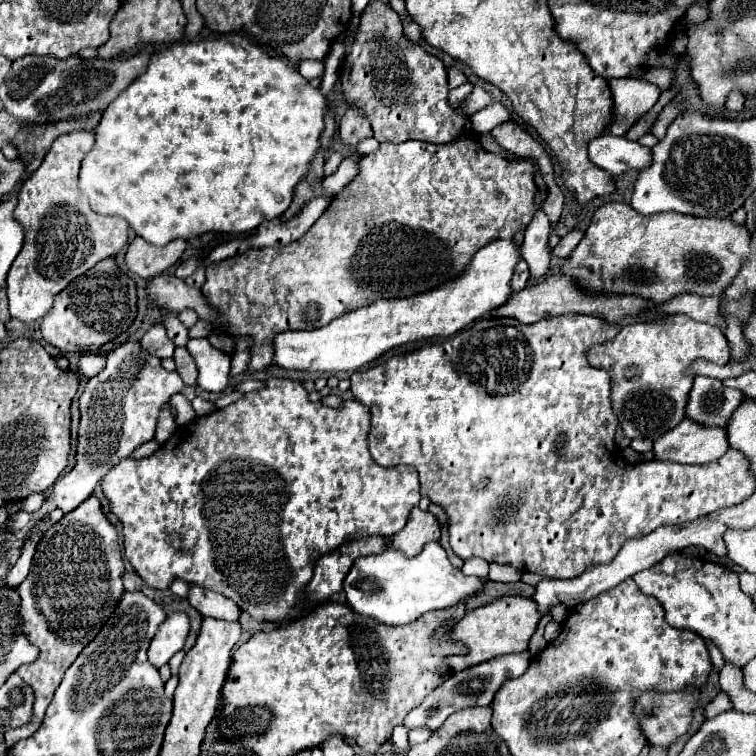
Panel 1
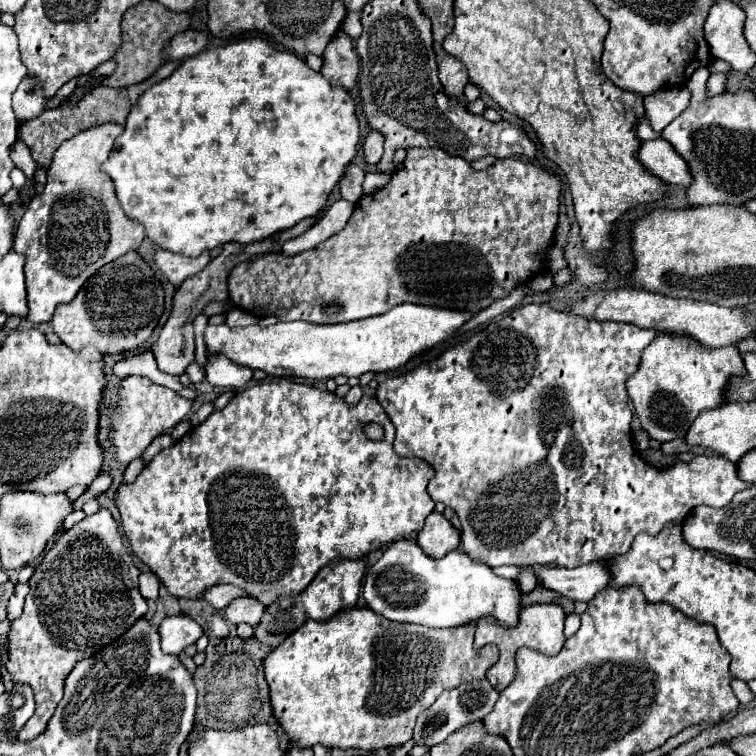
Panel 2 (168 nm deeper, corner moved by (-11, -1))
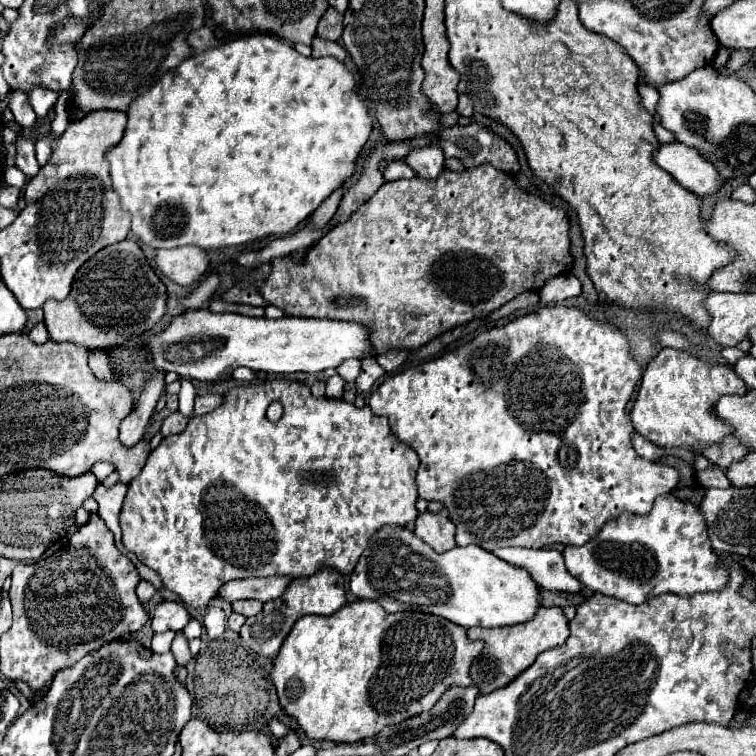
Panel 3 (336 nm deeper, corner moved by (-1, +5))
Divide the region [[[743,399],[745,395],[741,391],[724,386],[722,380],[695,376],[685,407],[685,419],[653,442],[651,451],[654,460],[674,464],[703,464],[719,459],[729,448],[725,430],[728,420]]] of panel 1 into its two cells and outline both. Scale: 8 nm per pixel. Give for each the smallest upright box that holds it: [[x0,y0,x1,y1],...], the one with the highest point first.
[[685,376,745,429],[651,418,729,464]]

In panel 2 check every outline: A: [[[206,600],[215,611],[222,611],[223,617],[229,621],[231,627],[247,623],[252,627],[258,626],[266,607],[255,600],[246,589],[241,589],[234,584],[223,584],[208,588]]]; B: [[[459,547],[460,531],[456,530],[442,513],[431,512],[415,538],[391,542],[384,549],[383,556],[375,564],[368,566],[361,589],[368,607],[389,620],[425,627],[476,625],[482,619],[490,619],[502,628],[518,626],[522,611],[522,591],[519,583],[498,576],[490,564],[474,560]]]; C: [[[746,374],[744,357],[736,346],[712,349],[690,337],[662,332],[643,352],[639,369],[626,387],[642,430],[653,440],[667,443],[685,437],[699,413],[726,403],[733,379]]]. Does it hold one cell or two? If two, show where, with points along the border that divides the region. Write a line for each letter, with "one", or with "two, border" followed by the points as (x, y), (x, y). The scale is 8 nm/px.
A: two, border (251, 597), (235, 599), (221, 610)
B: two, border (415, 538), (416, 543), (431, 557), (442, 557), (449, 551), (458, 548)
C: one

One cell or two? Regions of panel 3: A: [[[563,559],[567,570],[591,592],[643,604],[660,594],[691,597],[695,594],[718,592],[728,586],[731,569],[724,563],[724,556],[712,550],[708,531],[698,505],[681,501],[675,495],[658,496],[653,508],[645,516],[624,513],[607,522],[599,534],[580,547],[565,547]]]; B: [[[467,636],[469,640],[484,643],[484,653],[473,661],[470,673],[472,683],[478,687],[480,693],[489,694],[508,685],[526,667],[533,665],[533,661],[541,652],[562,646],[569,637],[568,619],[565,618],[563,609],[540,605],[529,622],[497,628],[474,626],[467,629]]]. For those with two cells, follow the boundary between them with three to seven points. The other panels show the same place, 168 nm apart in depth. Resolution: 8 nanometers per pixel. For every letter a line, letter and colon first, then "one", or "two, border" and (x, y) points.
A: one
B: one

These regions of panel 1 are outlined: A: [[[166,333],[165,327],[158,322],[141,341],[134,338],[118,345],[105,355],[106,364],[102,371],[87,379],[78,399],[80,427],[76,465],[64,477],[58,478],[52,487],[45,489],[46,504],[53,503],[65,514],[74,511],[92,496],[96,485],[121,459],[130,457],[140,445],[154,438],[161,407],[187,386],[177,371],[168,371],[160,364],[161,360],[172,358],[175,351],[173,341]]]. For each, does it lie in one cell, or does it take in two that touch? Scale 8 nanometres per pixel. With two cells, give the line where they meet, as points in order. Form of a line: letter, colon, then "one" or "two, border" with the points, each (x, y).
A: two, border (140, 341), (150, 353), (154, 353), (161, 359)

